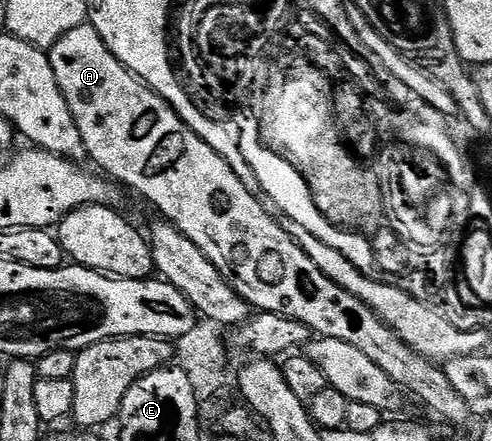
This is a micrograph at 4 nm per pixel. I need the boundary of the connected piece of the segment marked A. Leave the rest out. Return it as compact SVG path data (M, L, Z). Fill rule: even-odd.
M87 23L68 31L49 50L52 71L56 71L56 83L60 83L60 91L72 111L72 119L76 119L76 127L80 127L80 135L84 139L84 147L89 160L99 165L103 174L109 175L115 182L121 183L127 190L135 189L142 197L147 197L161 216L177 227L181 233L224 275L224 279L241 297L255 310L268 313L274 317L289 317L308 326L311 334L319 337L340 339L343 343L352 343L361 353L368 355L388 379L397 383L399 390L415 393L436 416L450 425L466 425L472 421L468 403L457 394L443 368L431 358L423 357L409 345L404 344L398 334L385 324L377 313L360 299L353 297L344 287L332 283L308 255L304 255L301 247L273 221L256 203L256 199L244 187L244 183L232 171L232 167L208 143L204 143L187 127L173 107L167 105L165 99L151 91L139 81L130 70L108 51L104 39Z

